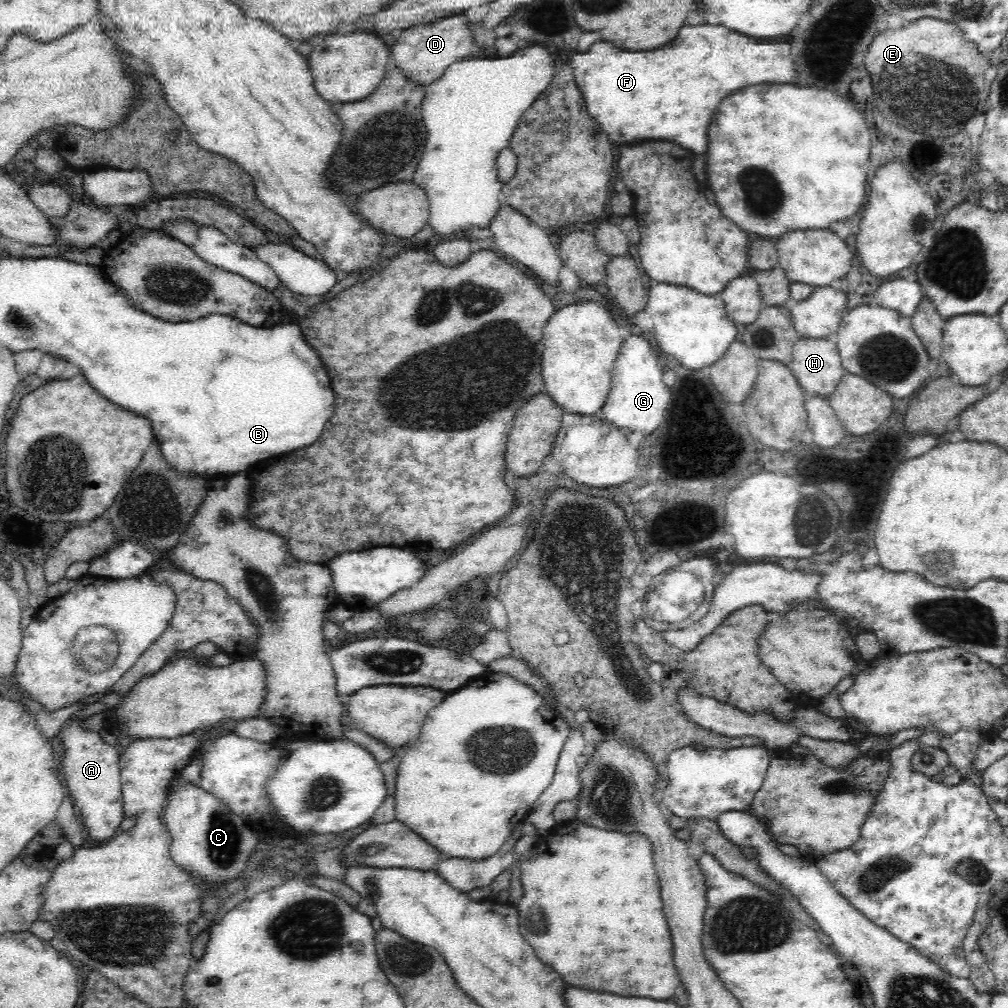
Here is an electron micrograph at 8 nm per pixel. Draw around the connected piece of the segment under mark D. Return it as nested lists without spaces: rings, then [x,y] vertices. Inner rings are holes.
[[[460,12],[454,16],[438,18],[434,22],[418,24],[397,34],[396,44],[392,46],[392,54],[396,66],[405,74],[407,80],[417,82],[426,87],[430,82],[437,81],[444,74],[446,68],[455,62],[470,59],[472,50],[476,50],[473,34],[469,34],[470,23]]]

